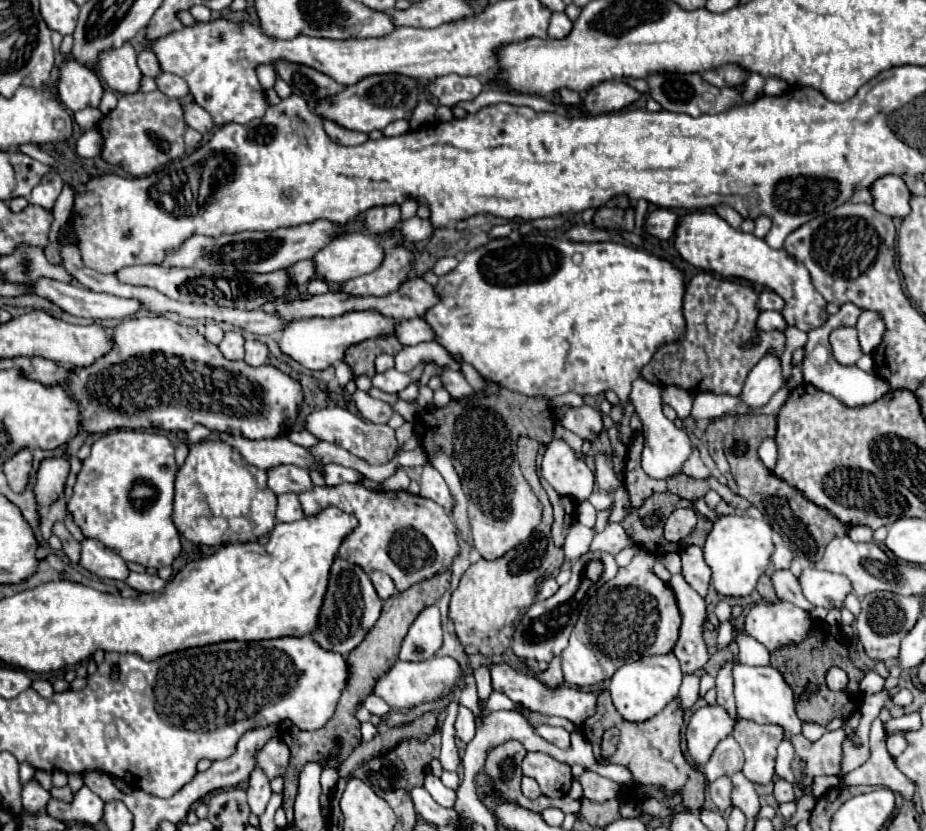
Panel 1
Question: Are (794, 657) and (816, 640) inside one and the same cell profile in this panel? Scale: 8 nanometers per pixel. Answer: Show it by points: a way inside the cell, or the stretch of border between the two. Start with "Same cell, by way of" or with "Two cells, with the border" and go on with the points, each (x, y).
Same cell, by way of (805, 647)

